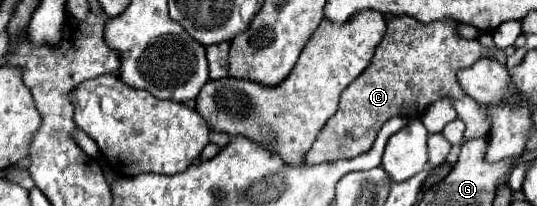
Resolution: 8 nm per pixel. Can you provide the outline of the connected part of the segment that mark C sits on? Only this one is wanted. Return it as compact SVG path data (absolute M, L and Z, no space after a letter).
M395 16L387 24L387 32L377 46L371 64L343 90L339 110L321 128L311 150L305 154L305 162L321 164L339 158L355 158L373 146L377 132L389 118L421 118L429 104L445 96L453 98L459 118L467 124L465 134L471 138L483 138L489 130L487 114L481 104L463 94L455 78L457 70L473 66L481 58L483 48L477 40L457 36L455 28L455 22L421 24L409 16Z

